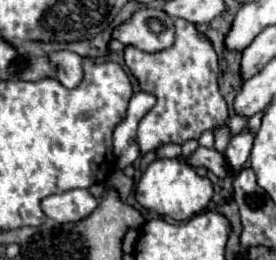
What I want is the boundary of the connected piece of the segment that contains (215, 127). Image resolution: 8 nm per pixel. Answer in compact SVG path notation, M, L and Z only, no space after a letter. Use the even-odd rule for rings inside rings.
M182 18L174 20L176 40L168 50L142 52L136 46L126 46L124 58L130 72L138 78L144 92L152 92L158 102L142 118L138 126L140 152L146 154L164 144L184 144L186 140L200 138L202 132L210 130L216 138L216 150L224 152L232 134L228 128L228 106L218 90L218 56L210 40L196 30L192 22Z

